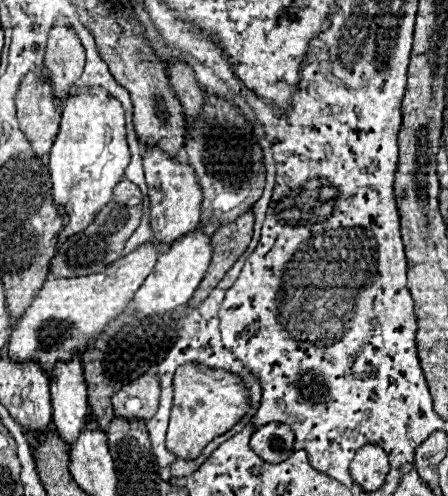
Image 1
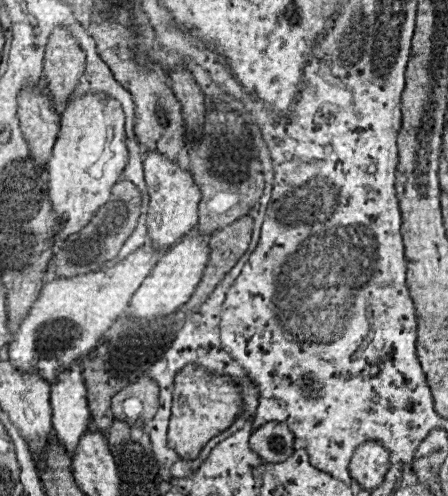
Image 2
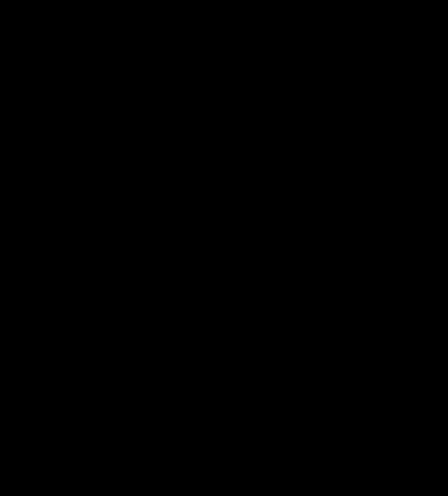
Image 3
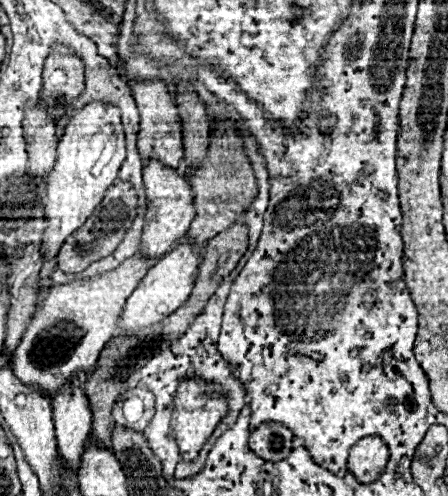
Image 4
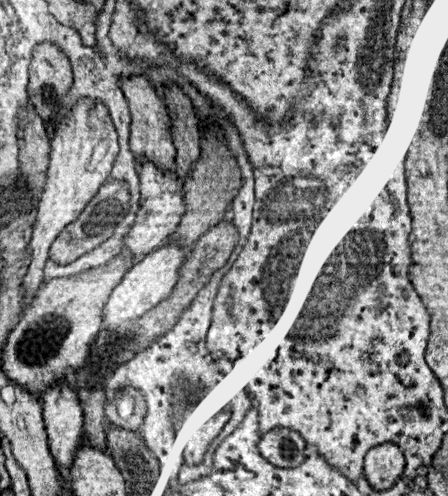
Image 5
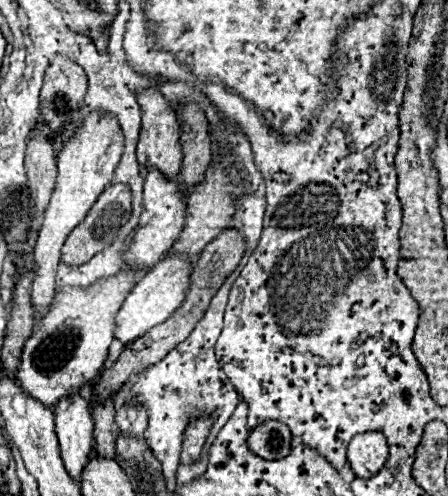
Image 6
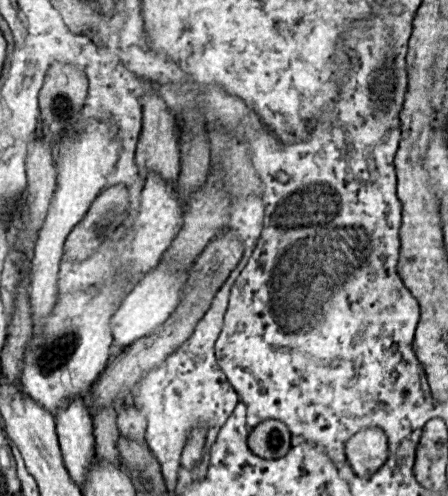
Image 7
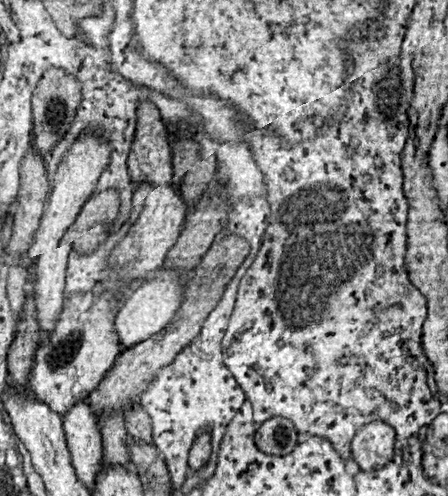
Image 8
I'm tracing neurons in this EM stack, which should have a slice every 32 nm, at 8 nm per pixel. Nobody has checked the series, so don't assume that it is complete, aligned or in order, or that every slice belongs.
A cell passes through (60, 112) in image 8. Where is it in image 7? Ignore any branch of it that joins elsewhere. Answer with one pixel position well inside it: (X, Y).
(61, 99)

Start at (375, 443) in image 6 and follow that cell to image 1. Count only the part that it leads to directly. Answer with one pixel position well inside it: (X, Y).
(370, 467)

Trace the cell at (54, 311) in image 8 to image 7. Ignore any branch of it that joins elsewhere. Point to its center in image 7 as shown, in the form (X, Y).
(85, 169)

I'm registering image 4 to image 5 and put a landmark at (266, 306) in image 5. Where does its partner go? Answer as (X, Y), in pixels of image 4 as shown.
(272, 309)

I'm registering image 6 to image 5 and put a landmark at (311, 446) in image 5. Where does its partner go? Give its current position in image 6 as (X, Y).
(297, 438)

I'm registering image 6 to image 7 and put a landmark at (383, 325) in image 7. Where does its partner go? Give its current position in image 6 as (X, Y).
(383, 325)

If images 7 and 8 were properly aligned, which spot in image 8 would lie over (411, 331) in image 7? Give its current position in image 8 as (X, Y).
(418, 328)

